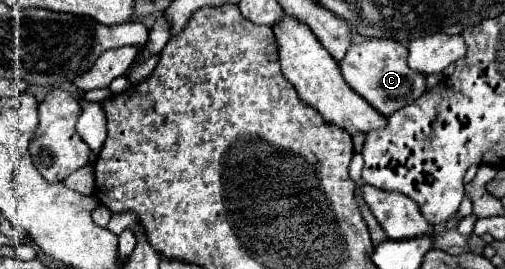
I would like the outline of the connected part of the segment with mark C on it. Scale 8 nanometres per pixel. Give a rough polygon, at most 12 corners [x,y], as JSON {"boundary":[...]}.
{"boundary":[[391,39],[351,45],[341,73],[389,117],[425,93],[407,47]]}

